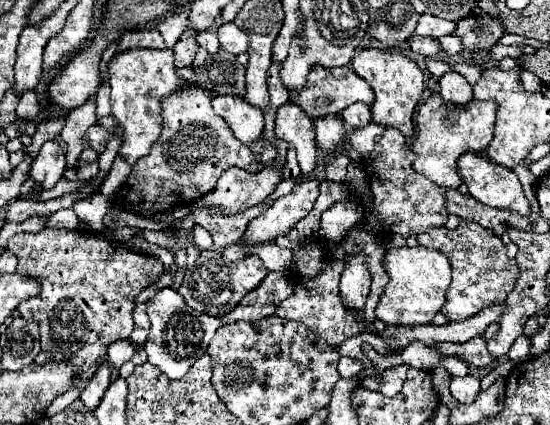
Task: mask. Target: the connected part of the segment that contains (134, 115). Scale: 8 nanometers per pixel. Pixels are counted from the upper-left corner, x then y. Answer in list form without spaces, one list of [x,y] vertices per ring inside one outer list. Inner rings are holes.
[[[129,49],[109,63],[109,83],[111,83],[111,115],[117,119],[121,129],[121,149],[119,155],[127,159],[129,165],[135,165],[137,159],[149,155],[153,143],[161,137],[163,117],[161,117],[161,99],[183,91],[191,85],[177,75],[173,63],[173,51],[169,49]]]

